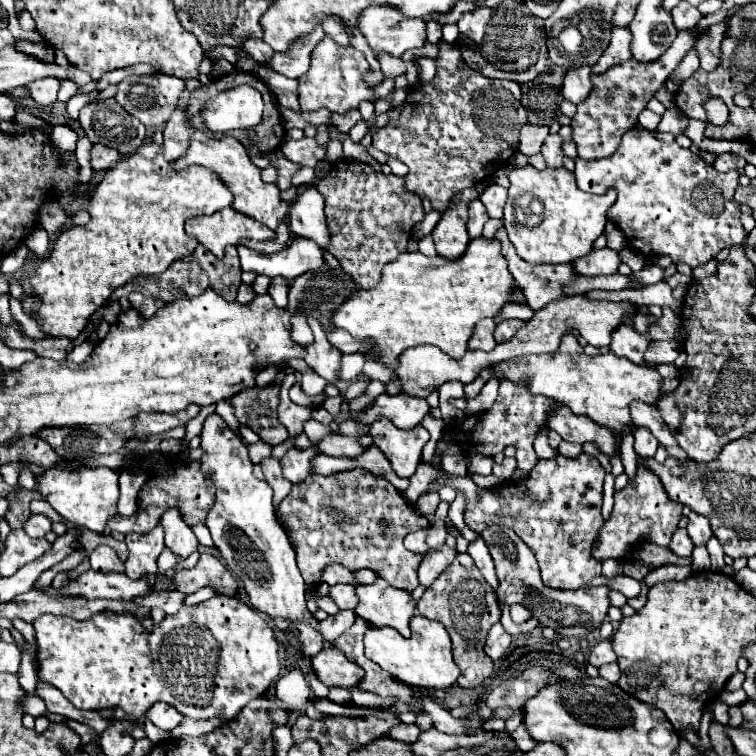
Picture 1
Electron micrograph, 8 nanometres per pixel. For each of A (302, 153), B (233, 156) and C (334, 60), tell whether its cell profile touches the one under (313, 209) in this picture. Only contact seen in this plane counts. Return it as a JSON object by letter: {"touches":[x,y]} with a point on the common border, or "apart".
{"A":"apart","B":{"touches":[288,211]},"C":"apart"}

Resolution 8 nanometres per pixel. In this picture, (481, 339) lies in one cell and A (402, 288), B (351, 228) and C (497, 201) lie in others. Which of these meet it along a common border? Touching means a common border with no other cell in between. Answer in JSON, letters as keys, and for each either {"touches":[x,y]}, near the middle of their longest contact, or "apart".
{"A":{"touches":[475,330]},"B":"apart","C":"apart"}

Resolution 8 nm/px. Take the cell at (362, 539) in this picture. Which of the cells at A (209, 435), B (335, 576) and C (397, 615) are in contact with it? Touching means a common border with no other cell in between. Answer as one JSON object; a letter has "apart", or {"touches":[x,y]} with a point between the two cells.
{"A":{"touches":[292,548]},"B":{"touches":[338,564]},"C":{"touches":[395,586]}}

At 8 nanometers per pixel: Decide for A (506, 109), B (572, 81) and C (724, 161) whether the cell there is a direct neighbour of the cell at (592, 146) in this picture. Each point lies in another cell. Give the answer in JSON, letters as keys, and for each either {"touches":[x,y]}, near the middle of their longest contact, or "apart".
{"A":"apart","B":{"touches":[592,89]},"C":"apart"}

